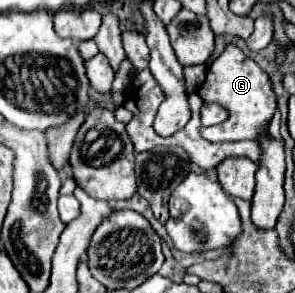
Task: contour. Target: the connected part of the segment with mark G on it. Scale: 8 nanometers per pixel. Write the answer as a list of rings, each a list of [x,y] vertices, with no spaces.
[[[228,44],[226,50],[208,66],[206,80],[200,86],[198,96],[204,102],[222,104],[230,112],[226,122],[200,130],[202,136],[210,142],[258,140],[258,136],[266,132],[268,122],[270,122],[270,118],[274,116],[274,110],[276,110],[274,92],[272,92],[272,84],[270,84],[268,74],[234,44]]]

